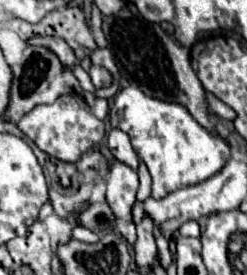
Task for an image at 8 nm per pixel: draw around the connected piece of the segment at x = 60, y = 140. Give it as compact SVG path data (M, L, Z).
M62 94L56 98L54 104L42 104L36 106L34 110L30 110L26 116L20 118L20 122L16 124L30 140L36 142L36 146L40 150L44 150L46 154L74 164L78 162L86 152L98 148L100 140L104 138L104 122L98 120L86 106L84 98L80 94Z

